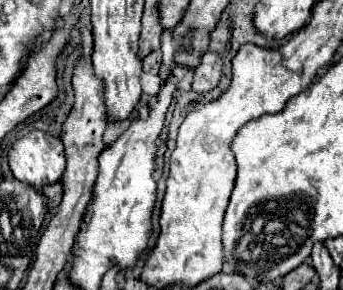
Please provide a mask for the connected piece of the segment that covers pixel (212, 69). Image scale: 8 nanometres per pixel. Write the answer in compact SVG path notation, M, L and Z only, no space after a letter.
M205 53L201 57L201 63L193 71L193 91L197 91L197 93L211 91L219 83L221 69L223 69L223 63L221 63L219 55Z

